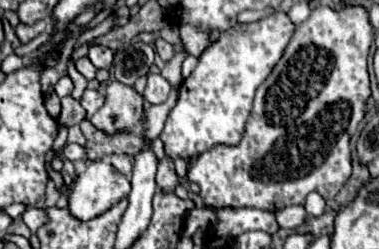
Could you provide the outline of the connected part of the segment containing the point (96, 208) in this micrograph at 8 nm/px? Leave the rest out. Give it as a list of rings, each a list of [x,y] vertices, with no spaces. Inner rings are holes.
[[[93,160],[89,162],[87,170],[83,174],[79,174],[75,188],[69,194],[69,212],[79,218],[79,220],[91,220],[103,212],[107,212],[111,206],[115,206],[121,198],[125,198],[129,194],[131,186],[129,180],[119,174],[113,166],[107,166],[107,162],[103,160]]]

